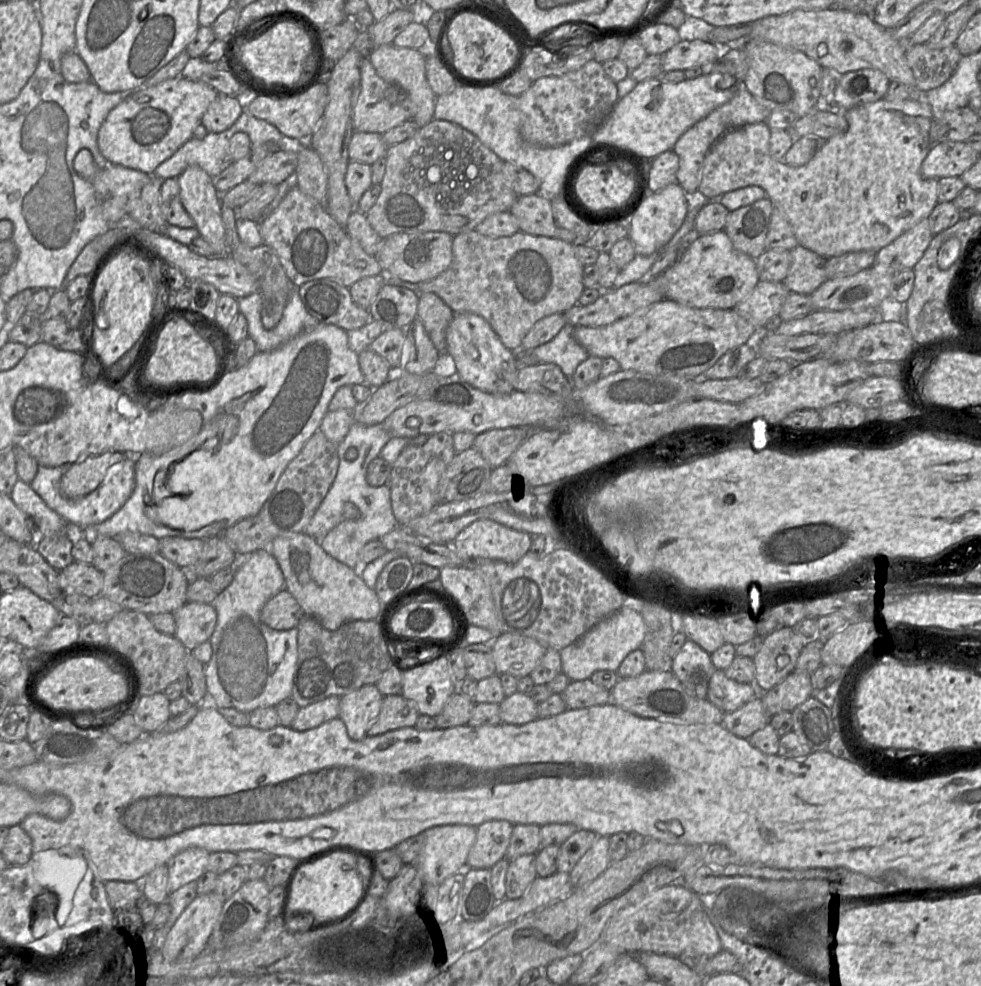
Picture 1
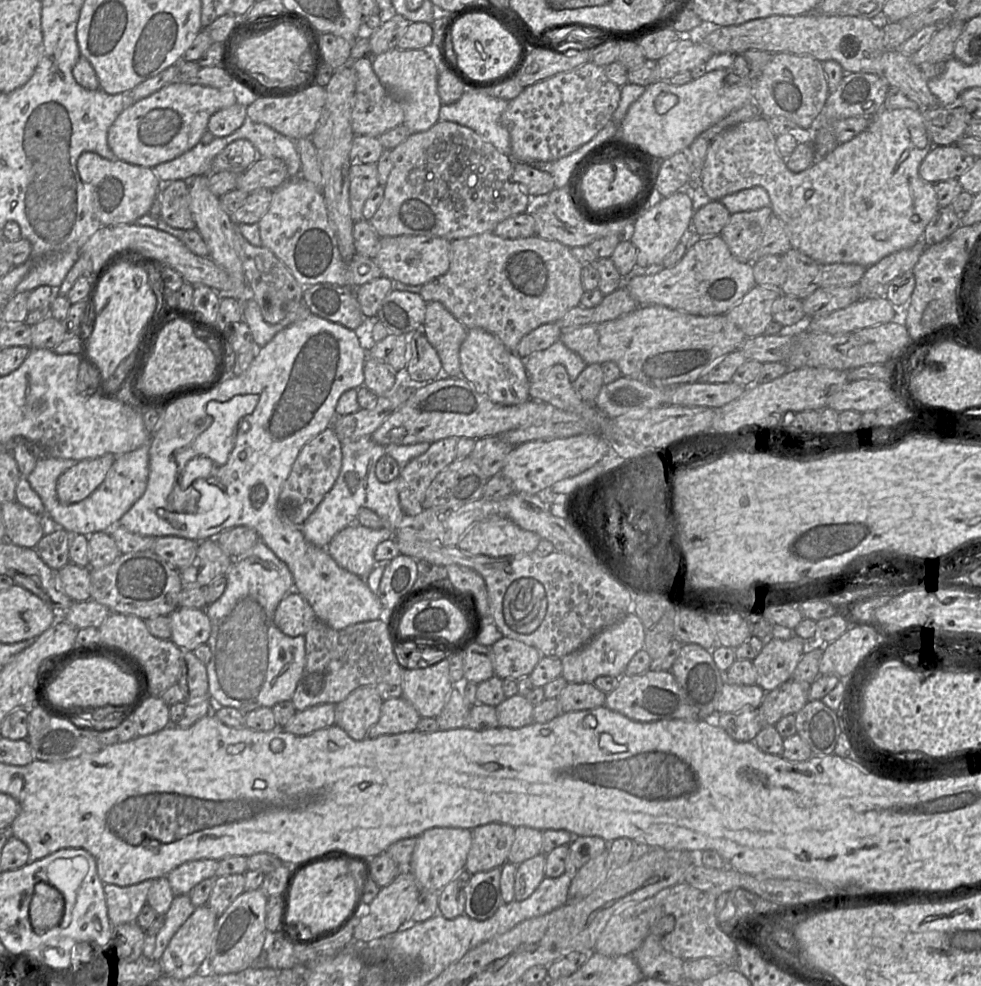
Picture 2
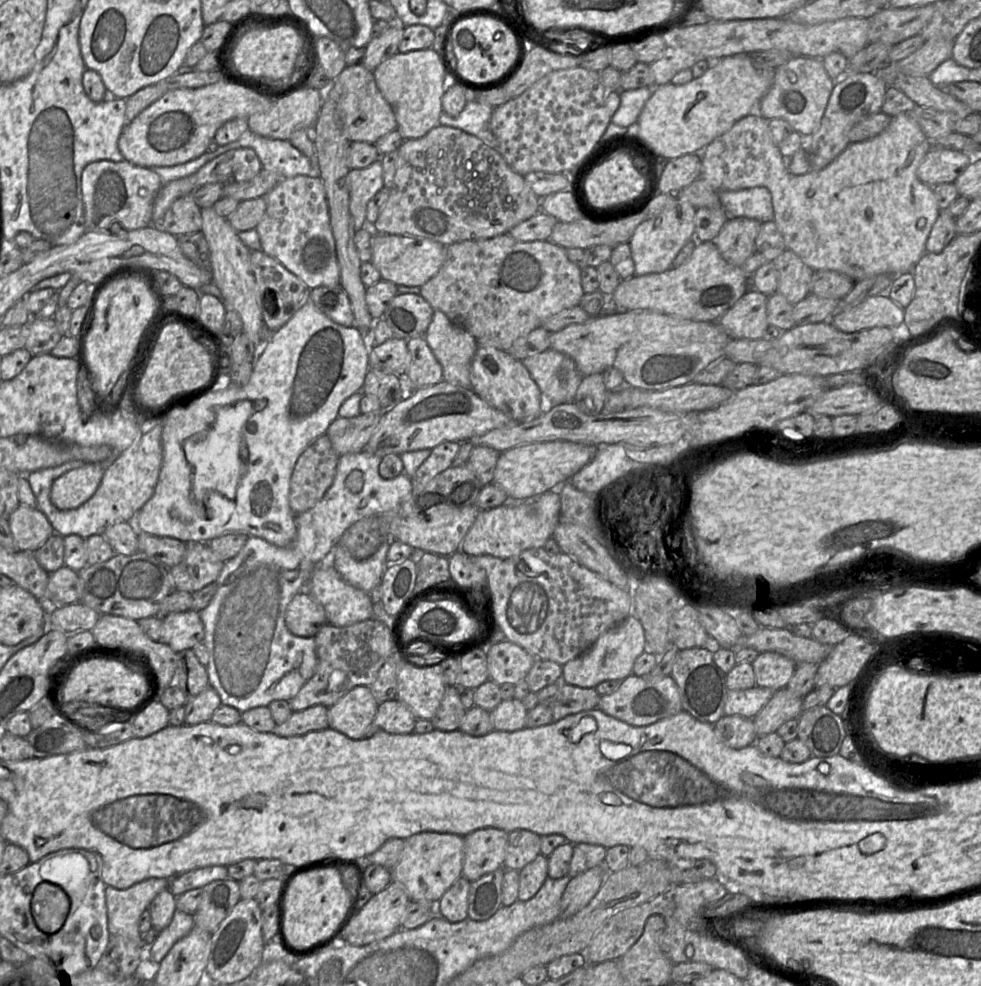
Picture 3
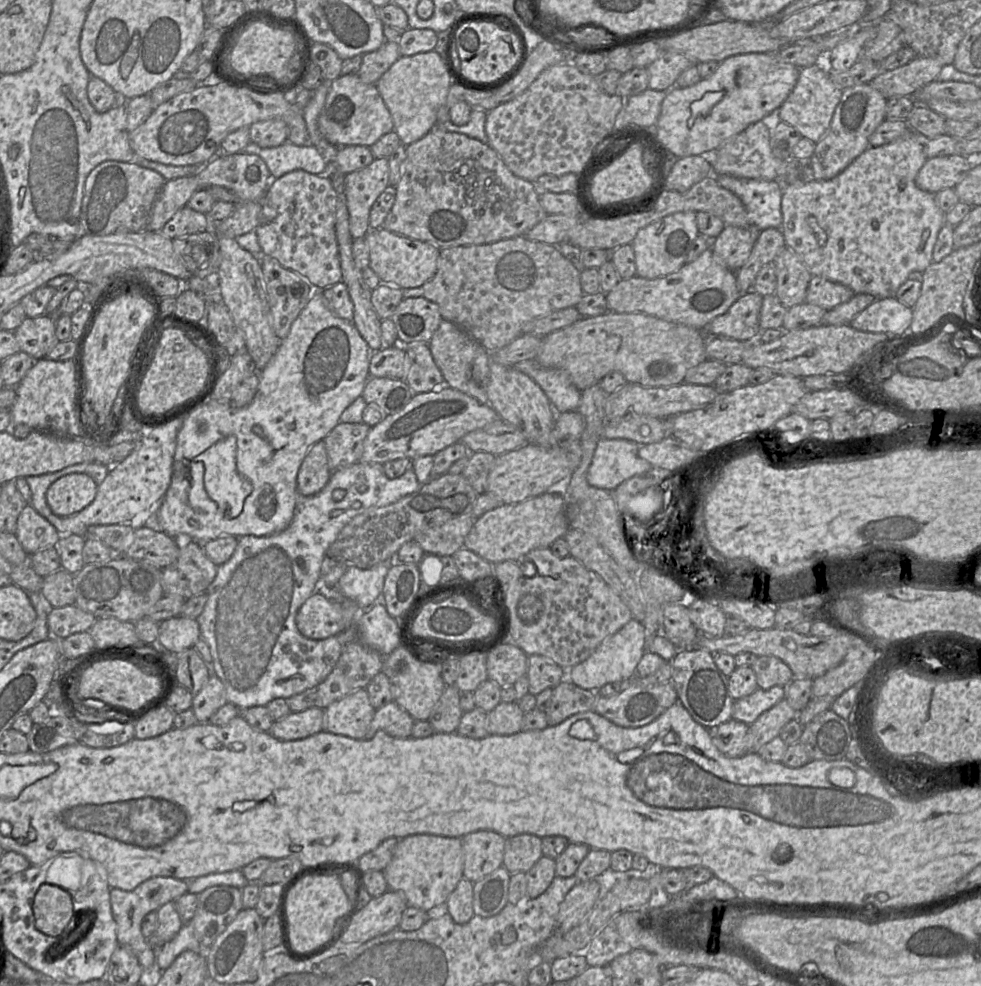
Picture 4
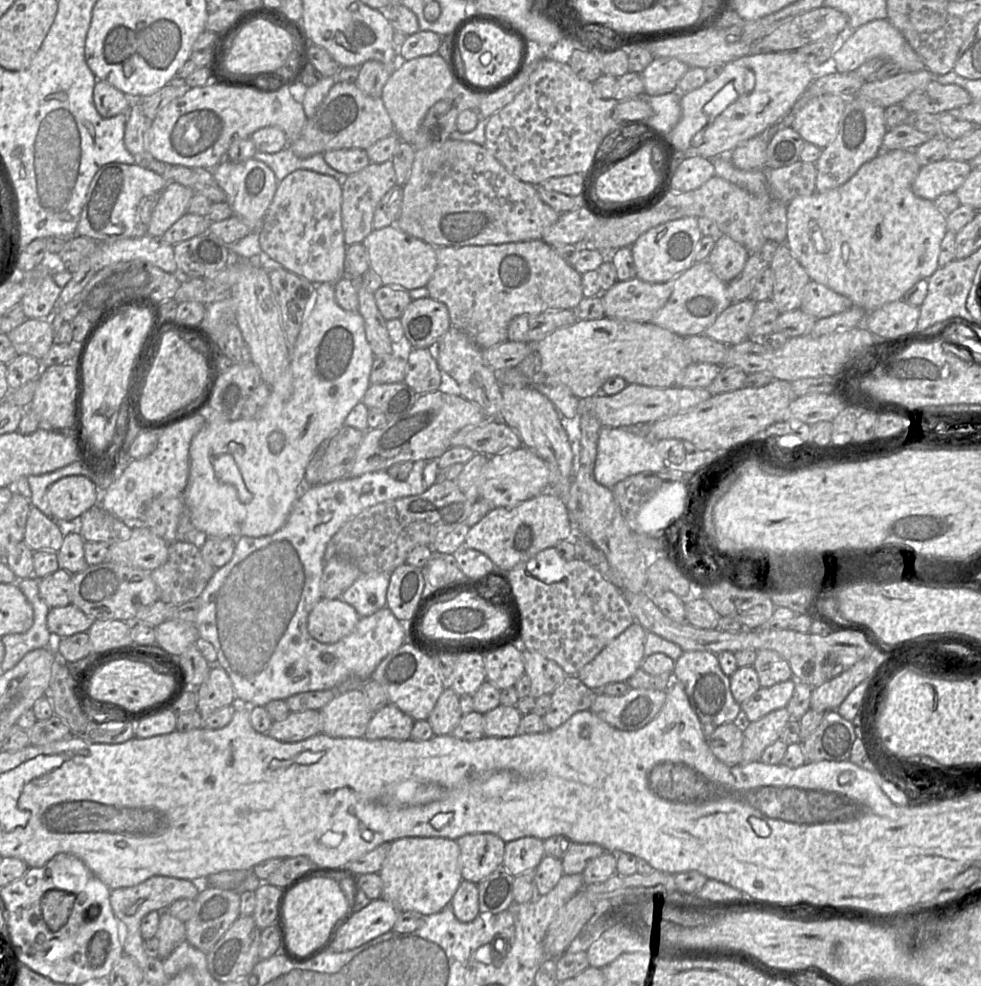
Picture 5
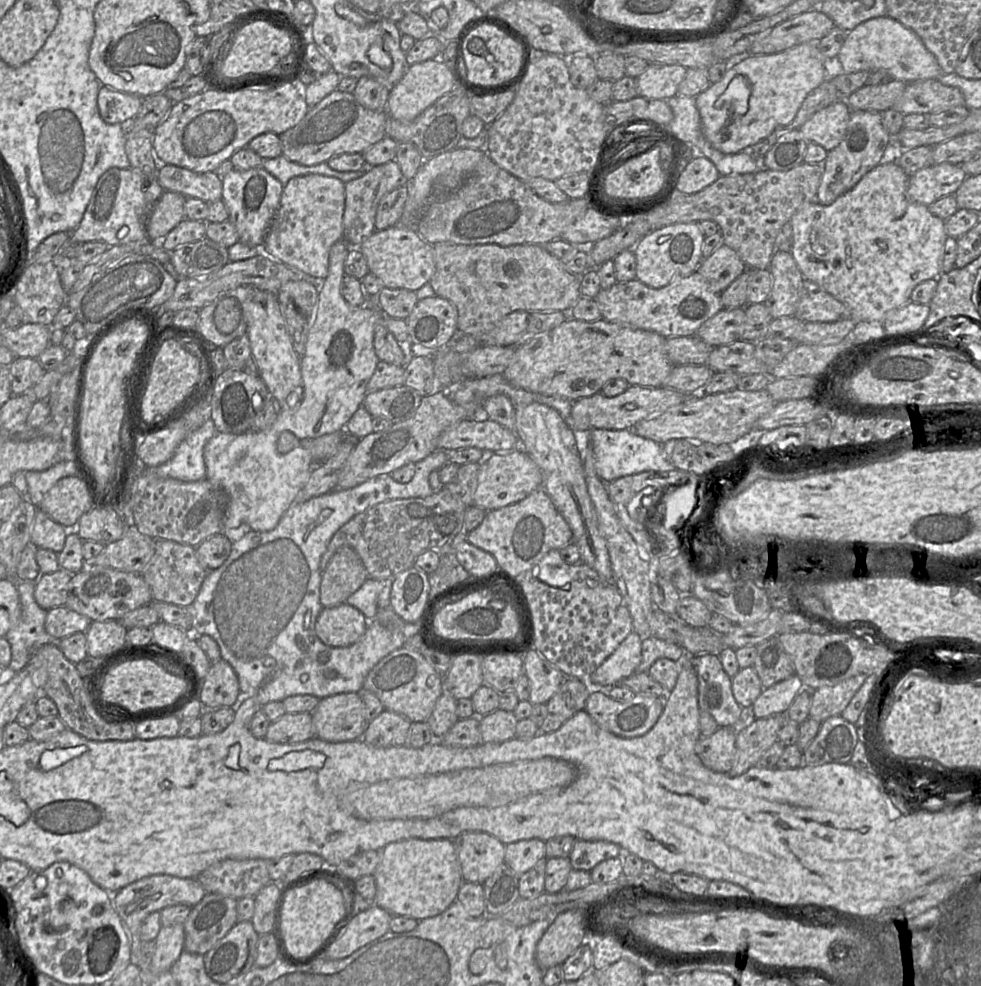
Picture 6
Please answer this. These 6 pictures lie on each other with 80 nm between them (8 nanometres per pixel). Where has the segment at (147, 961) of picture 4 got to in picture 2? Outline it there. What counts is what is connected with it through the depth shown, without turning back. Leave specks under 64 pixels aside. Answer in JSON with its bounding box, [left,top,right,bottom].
[104,880,154,926]

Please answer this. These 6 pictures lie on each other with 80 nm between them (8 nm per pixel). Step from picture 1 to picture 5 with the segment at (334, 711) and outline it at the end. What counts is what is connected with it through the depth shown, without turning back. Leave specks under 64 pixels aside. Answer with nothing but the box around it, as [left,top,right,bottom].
[268,710,322,742]

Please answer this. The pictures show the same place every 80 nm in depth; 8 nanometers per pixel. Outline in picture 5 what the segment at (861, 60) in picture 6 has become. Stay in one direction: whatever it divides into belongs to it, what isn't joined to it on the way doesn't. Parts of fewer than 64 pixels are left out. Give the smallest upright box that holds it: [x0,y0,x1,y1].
[832,19,925,72]

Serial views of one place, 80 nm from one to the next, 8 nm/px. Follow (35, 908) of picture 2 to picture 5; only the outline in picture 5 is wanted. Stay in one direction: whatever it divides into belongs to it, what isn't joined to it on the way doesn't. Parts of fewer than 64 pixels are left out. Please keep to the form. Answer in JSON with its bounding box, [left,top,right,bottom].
[41,889,74,932]

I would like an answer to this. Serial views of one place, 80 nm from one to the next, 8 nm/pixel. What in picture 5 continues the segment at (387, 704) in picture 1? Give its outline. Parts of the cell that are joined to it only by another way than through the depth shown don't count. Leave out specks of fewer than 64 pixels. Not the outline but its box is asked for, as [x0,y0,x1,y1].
[364,703,414,740]

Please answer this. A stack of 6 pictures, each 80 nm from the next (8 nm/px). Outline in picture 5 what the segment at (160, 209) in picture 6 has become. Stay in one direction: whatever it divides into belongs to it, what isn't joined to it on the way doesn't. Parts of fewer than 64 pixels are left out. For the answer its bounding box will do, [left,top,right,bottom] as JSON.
[147,182,194,238]

